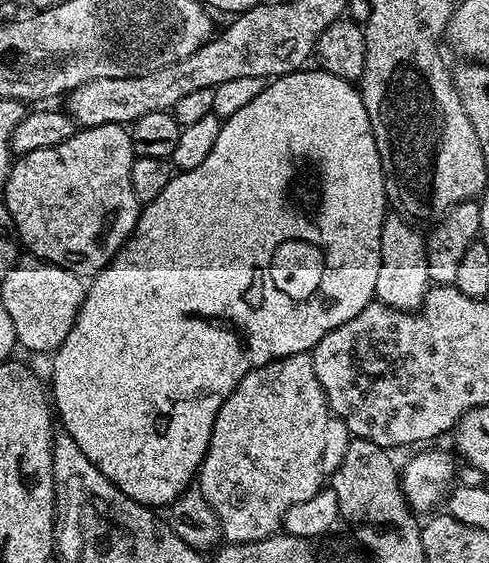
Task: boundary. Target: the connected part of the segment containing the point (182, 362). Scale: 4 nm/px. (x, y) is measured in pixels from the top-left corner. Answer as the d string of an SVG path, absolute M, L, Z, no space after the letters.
M309 70L292 71L289 75L279 75L272 81L266 82L263 93L259 93L259 97L255 97L249 104L243 105L243 109L239 109L239 113L231 113L231 117L222 122L219 129L219 137L215 140L215 149L211 149L211 153L207 153L207 158L200 165L195 165L195 169L174 174L173 179L167 185L167 189L163 189L163 193L159 193L159 197L155 197L155 201L144 204L140 208L133 234L117 250L117 256L102 271L98 271L96 275L92 276L85 293L85 300L82 301L79 313L75 317L75 325L71 325L71 333L67 333L63 345L59 345L56 351L52 352L53 383L51 379L51 402L55 408L55 415L59 420L60 426L61 423L65 426L62 427L64 434L72 437L75 445L79 445L79 449L83 449L83 453L87 453L90 461L120 491L127 493L127 497L139 501L145 507L154 509L168 508L169 504L175 502L192 484L189 483L192 479L194 482L195 476L201 470L201 463L205 459L205 454L209 448L215 417L219 417L219 409L223 409L223 401L227 401L227 397L231 397L231 393L237 389L239 381L243 381L243 377L247 377L247 373L251 373L255 369L259 369L276 359L291 357L295 353L303 353L304 351L312 352L313 347L319 345L319 341L323 341L323 337L327 337L327 333L331 333L331 329L339 329L339 325L344 325L346 321L351 321L351 317L355 317L355 313L359 313L369 303L374 302L375 281L379 278L383 221L387 214L385 174L379 161L379 149L375 145L371 121L367 117L367 109L361 100L360 90L350 80L335 77L330 71Z

